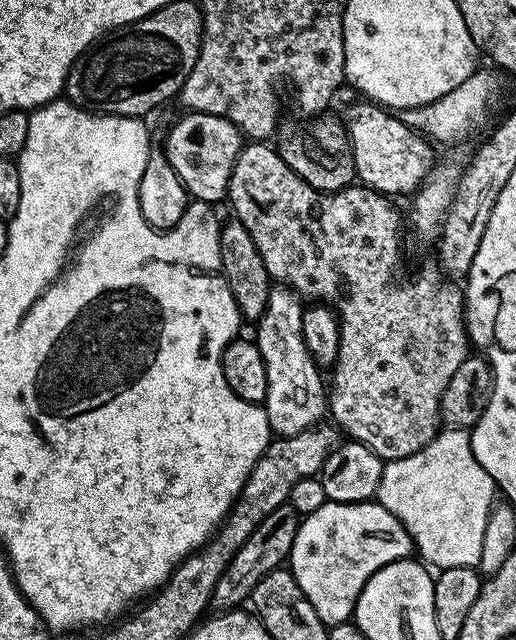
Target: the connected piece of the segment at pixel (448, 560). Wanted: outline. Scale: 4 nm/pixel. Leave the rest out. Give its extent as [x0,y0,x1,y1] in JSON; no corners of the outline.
[378,437,494,569]

